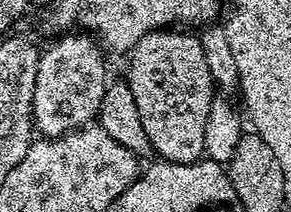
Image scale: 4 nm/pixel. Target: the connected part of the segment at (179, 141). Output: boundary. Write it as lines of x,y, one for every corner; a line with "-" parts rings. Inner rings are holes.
185,28
153,30
133,46
127,61
129,71
123,78
135,98
140,123
154,155
179,164
198,161
205,153
203,132
207,132
207,112
211,112
215,97
200,37

